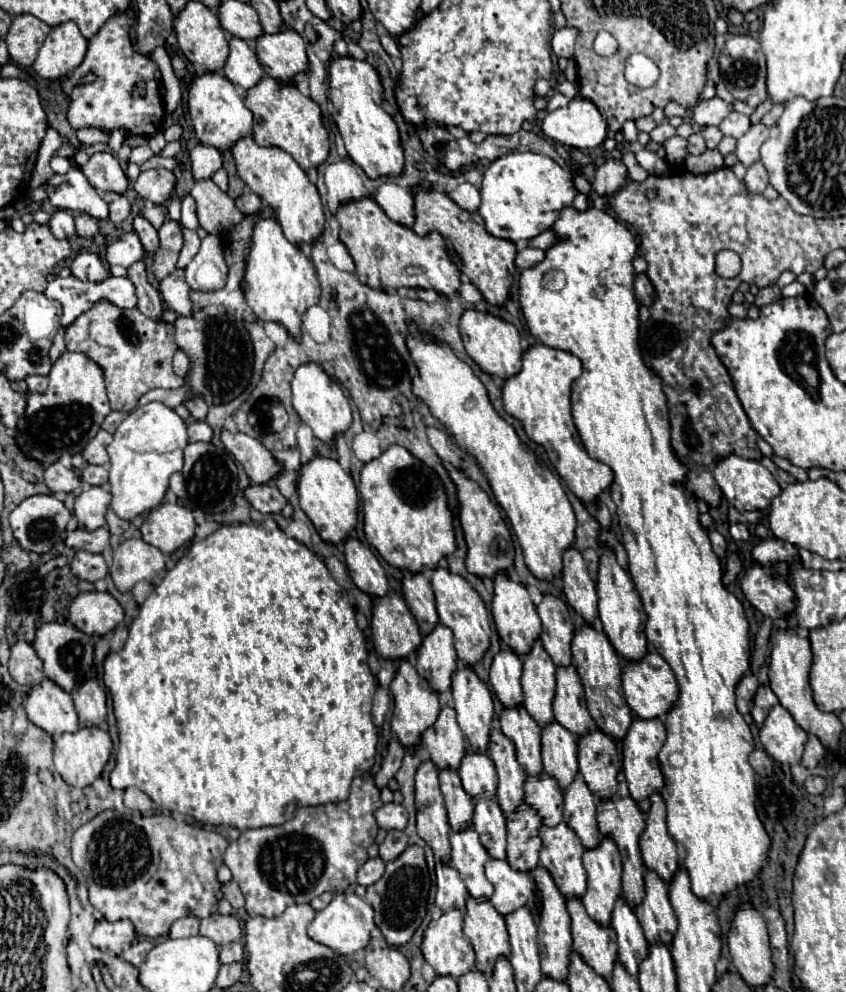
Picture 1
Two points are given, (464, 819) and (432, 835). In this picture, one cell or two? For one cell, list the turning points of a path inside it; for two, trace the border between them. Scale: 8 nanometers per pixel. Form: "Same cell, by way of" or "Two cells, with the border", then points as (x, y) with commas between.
Two cells, with the border (439, 769), (439, 783), (442, 791), (442, 796), (444, 799), (444, 804), (447, 810), (448, 822), (450, 823), (451, 829)

